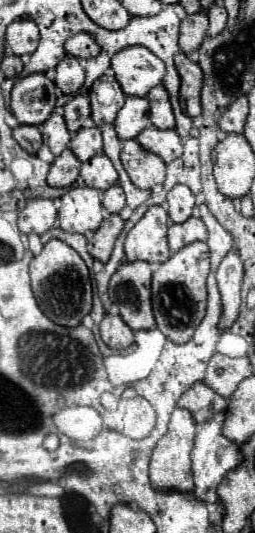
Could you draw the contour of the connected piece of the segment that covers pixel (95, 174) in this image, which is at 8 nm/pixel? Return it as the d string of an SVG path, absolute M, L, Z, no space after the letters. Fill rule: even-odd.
M96 154L94 158L90 158L88 162L82 164L80 178L90 188L106 190L118 182L118 172L114 170L112 162L104 154Z

